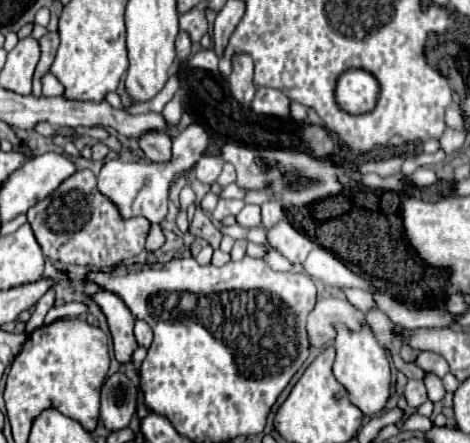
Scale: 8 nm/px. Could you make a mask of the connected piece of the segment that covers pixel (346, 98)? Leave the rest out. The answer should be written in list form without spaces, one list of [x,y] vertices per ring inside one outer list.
[[[348,70],[338,78],[336,102],[350,114],[364,114],[376,106],[378,96],[376,78],[364,70]]]

